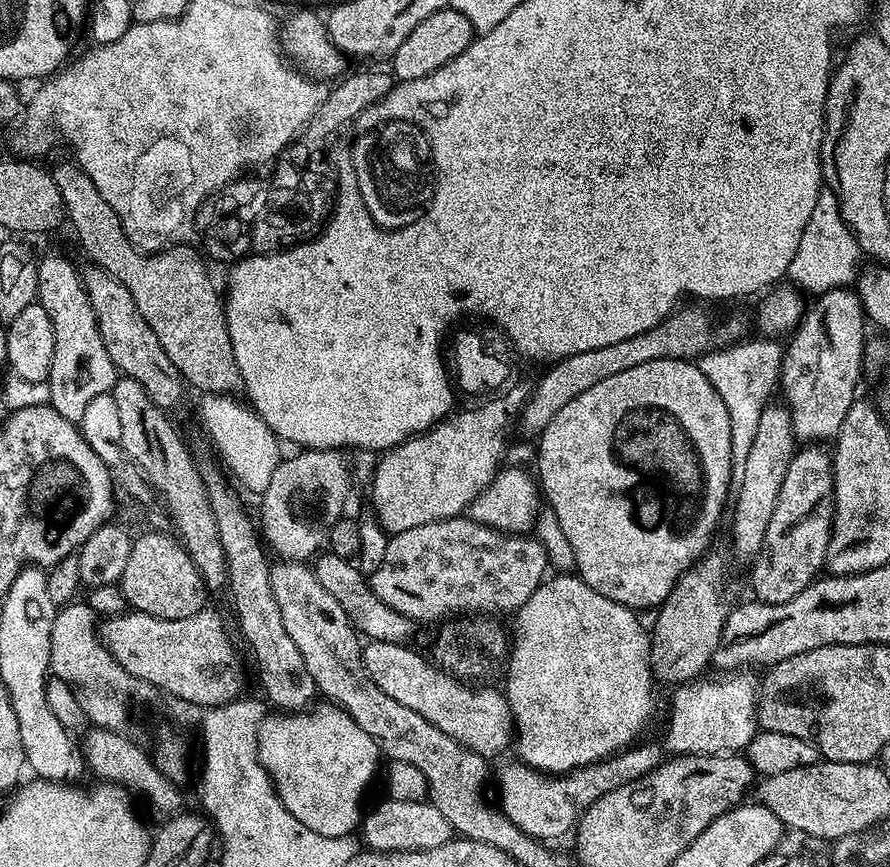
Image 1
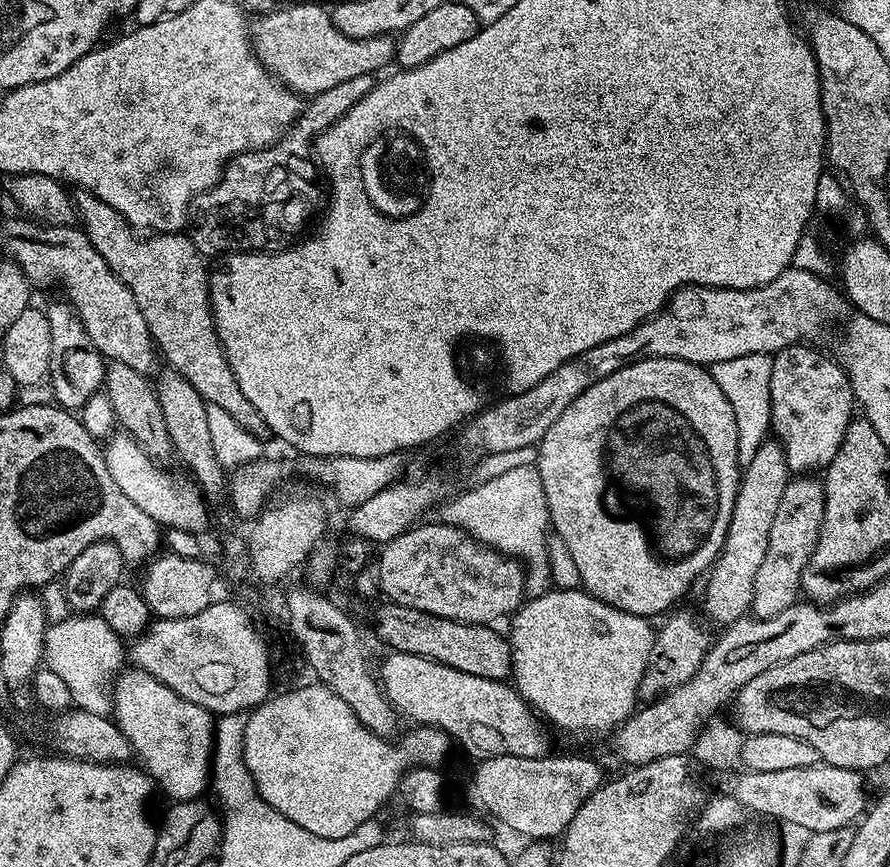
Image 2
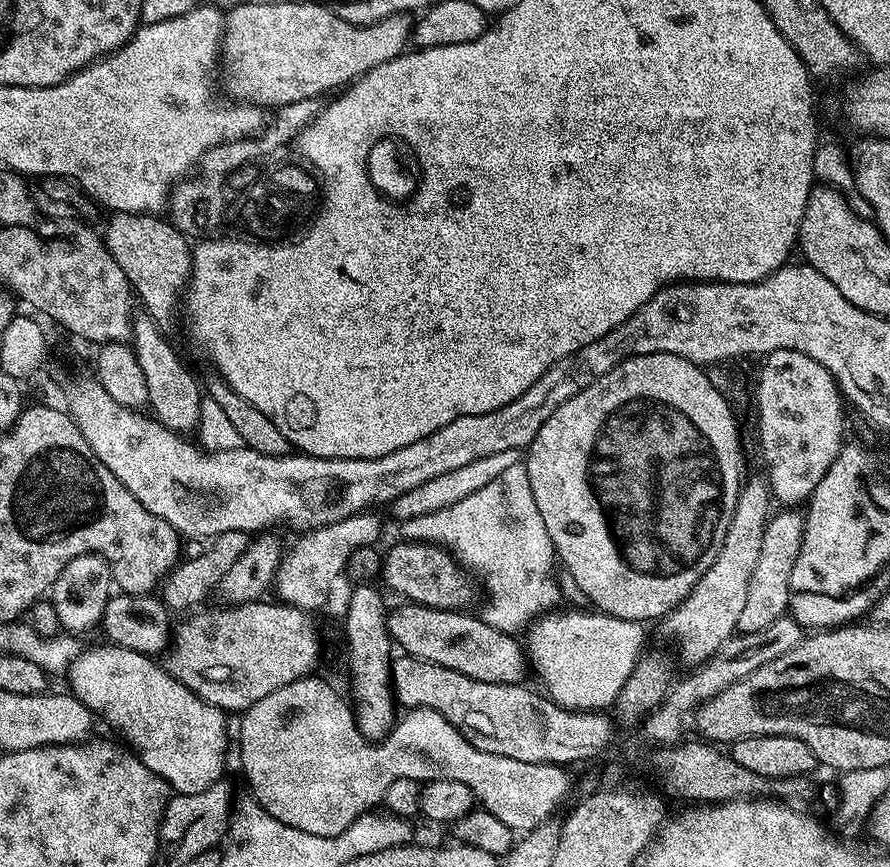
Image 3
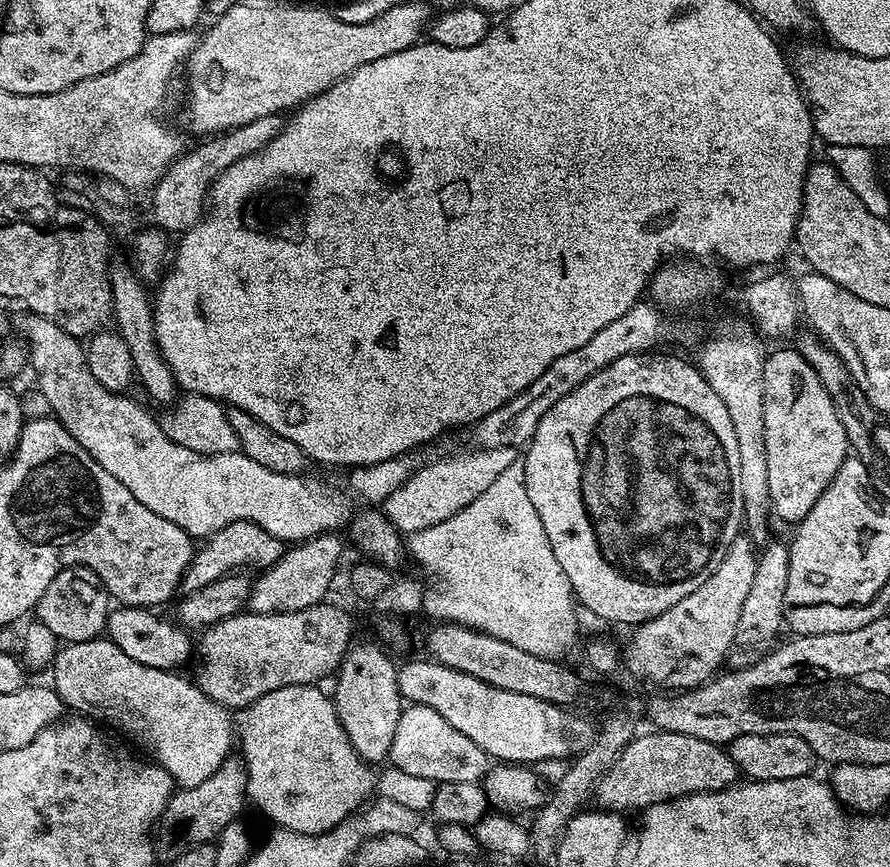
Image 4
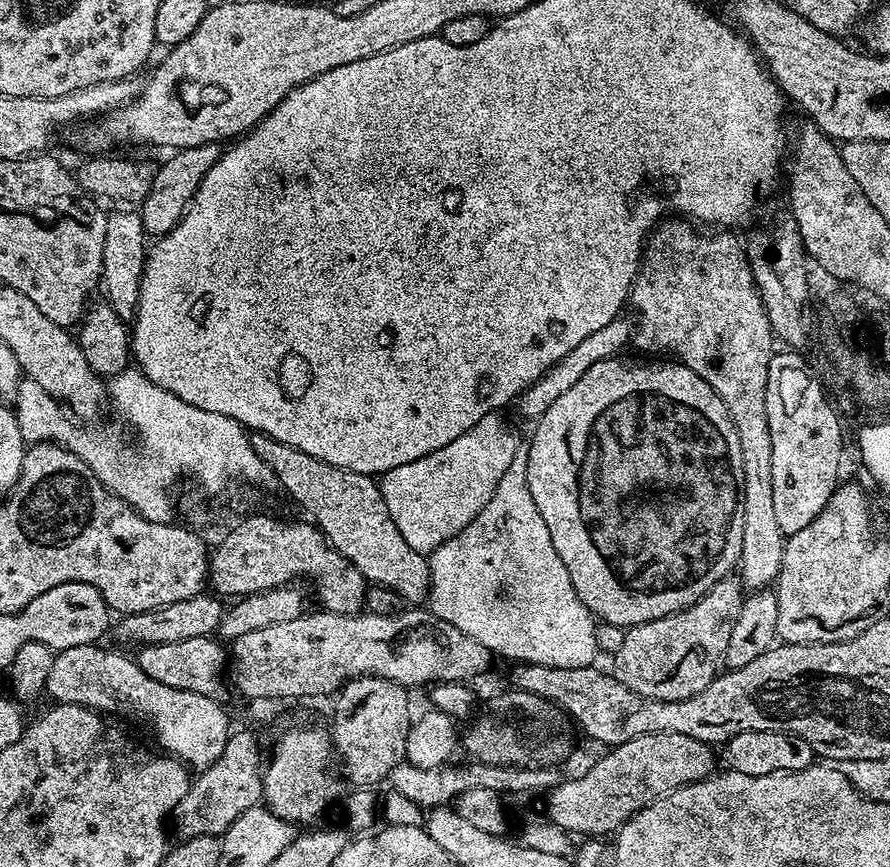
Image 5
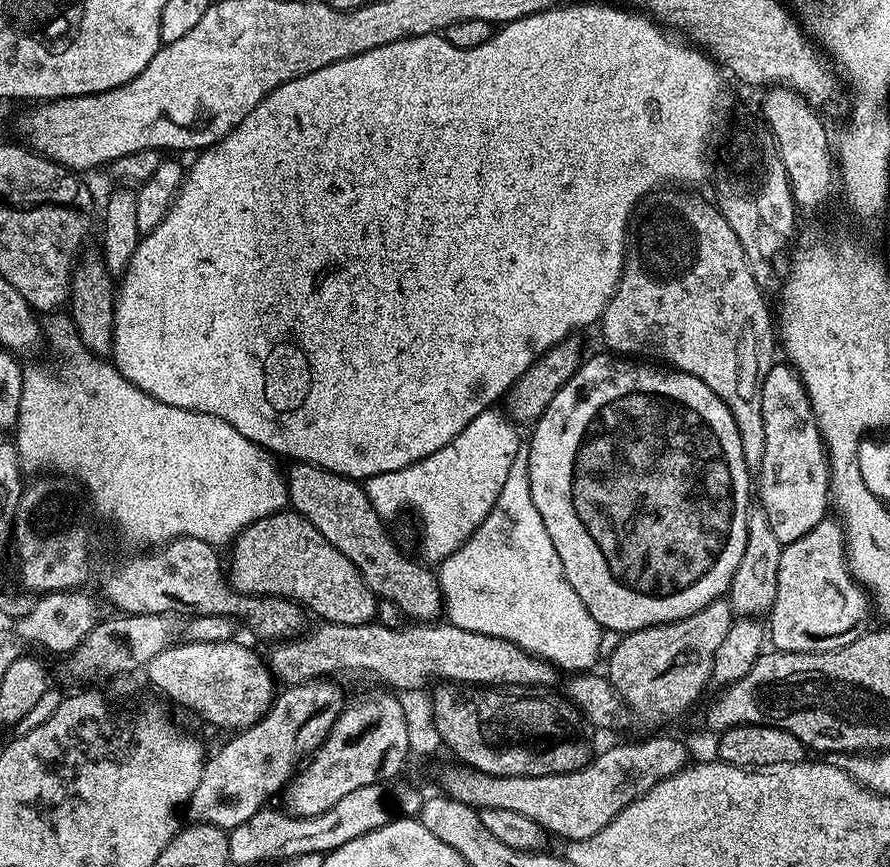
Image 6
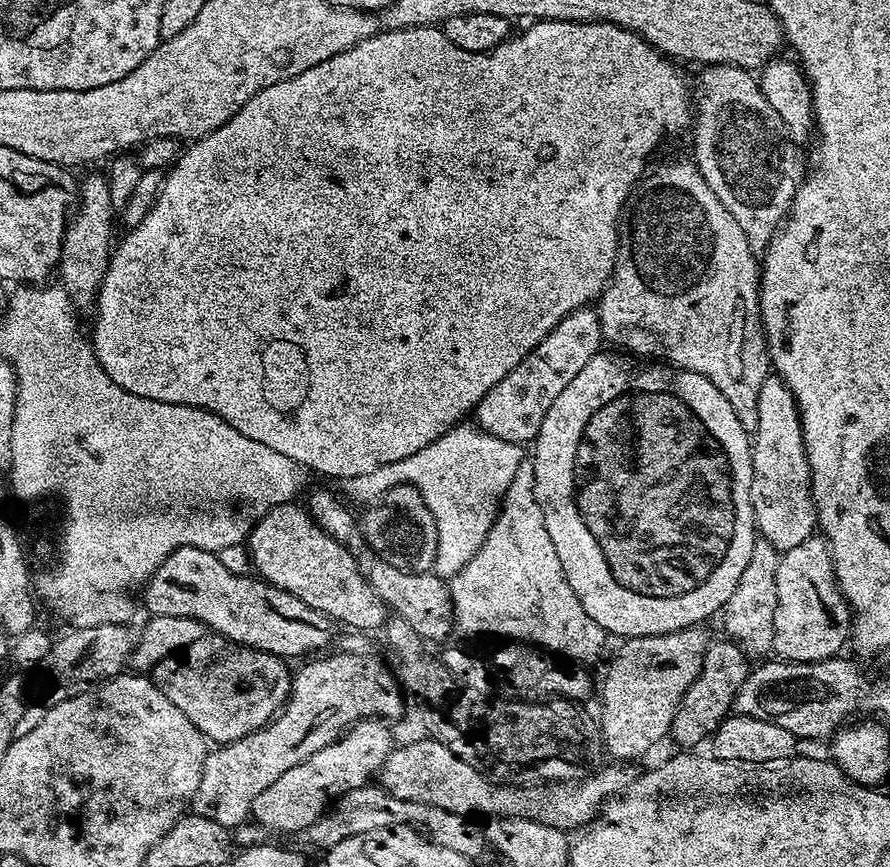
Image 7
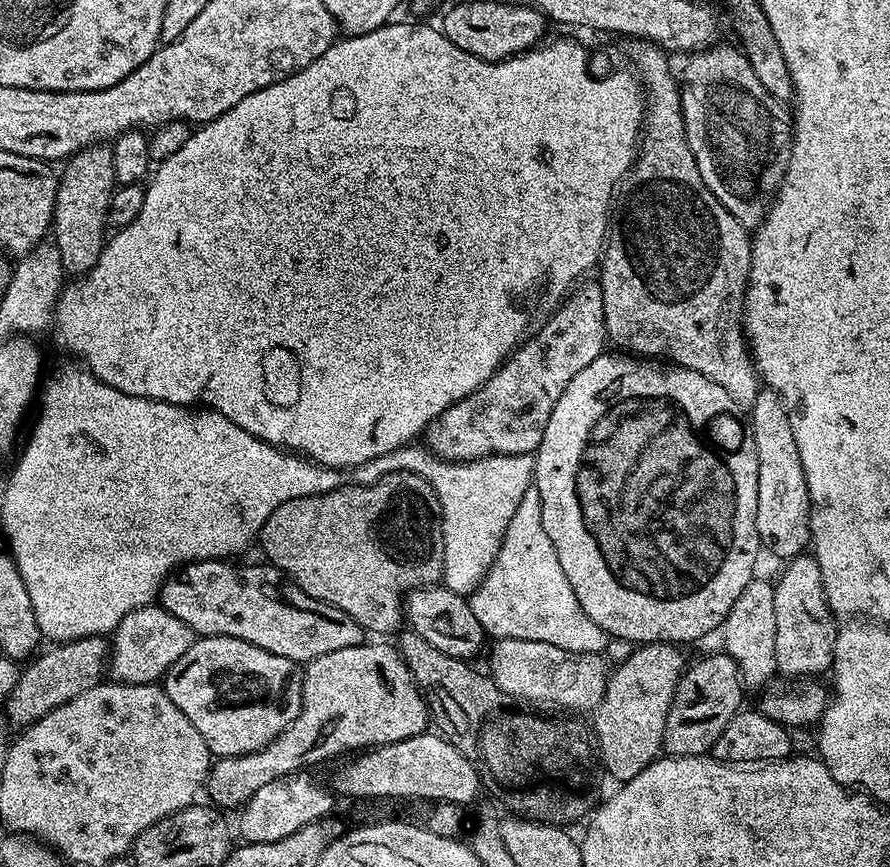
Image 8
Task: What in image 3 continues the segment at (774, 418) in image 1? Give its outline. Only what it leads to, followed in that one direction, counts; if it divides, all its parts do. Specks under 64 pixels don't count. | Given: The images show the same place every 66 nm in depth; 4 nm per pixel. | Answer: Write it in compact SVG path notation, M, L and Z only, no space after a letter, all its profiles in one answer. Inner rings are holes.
M767 475L752 476L740 485L738 502L734 514L730 518L730 530L726 530L726 538L722 542L722 550L718 550L718 558L702 578L690 590L690 594L681 604L667 616L663 617L664 632L680 647L680 660L687 666L699 666L710 659L724 643L737 631L738 614L742 614L746 603L746 589L750 587L750 574L754 574L754 565L758 562L758 553L762 551L762 534L773 511L774 497L768 484Z

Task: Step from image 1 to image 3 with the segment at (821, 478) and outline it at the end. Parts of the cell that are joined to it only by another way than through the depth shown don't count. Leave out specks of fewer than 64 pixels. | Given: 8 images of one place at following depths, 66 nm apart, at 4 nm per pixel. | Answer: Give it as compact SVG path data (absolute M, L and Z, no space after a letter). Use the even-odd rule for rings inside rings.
M780 510L769 515L768 524L762 534L762 551L758 553L758 562L754 565L754 574L750 574L750 587L746 589L746 603L742 614L738 614L737 629L740 632L763 630L780 616L788 612L790 574L794 574L794 562L798 562L798 550L804 537L805 513L800 510Z

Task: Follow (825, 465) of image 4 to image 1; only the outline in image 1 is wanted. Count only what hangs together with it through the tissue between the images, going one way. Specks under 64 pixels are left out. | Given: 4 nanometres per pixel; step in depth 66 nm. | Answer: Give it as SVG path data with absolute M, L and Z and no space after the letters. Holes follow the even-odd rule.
M851 287L831 289L815 297L816 308L809 307L804 319L791 333L792 341L783 349L779 377L779 387L783 390L783 403L790 410L794 434L800 442L835 441L838 430L842 430L842 421L846 410L858 398L856 387L860 384L860 367L864 364L864 306Z

